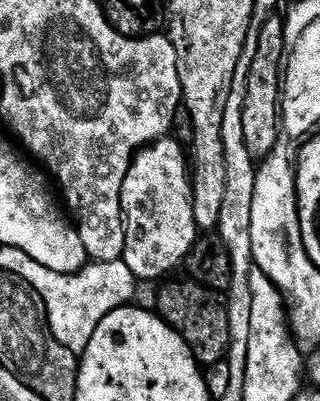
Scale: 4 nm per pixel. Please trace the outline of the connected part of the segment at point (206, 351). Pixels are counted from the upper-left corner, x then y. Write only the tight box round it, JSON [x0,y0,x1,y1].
[155,281,230,368]

